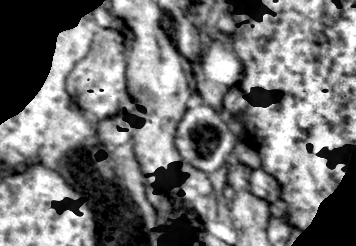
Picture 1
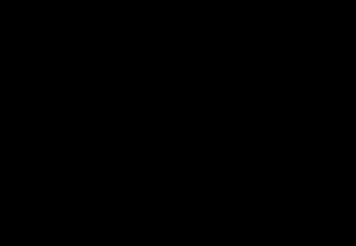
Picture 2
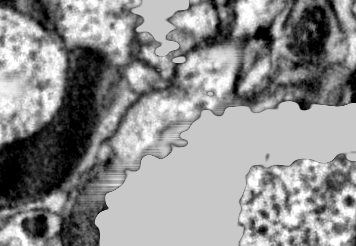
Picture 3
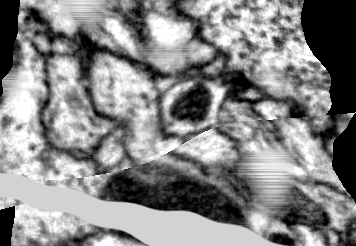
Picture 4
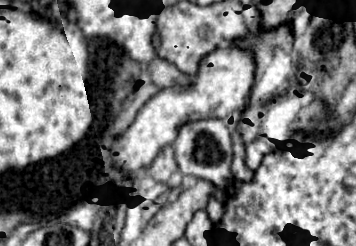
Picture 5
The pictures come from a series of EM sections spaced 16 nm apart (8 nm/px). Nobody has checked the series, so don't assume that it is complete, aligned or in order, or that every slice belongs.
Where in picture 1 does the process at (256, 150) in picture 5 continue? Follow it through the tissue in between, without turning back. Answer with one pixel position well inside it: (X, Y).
(236, 100)

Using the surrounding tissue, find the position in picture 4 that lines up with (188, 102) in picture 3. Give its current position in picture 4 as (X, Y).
(139, 109)

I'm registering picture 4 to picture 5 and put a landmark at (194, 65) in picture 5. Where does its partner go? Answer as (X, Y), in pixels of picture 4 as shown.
(104, 119)

